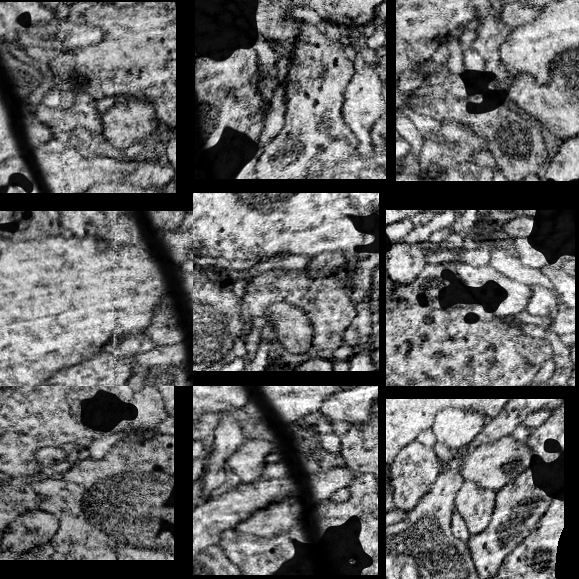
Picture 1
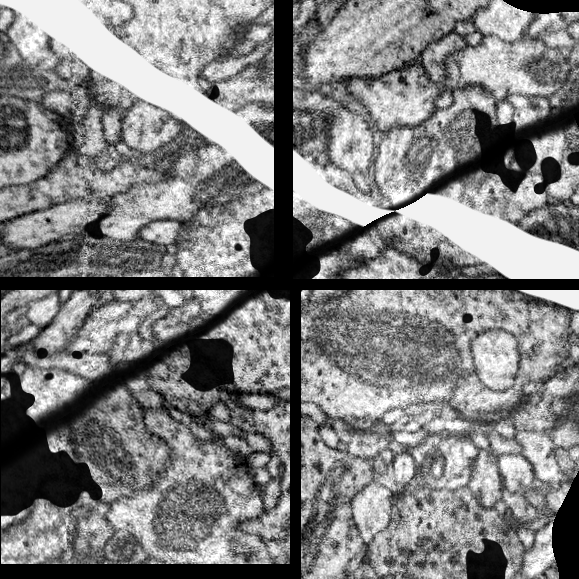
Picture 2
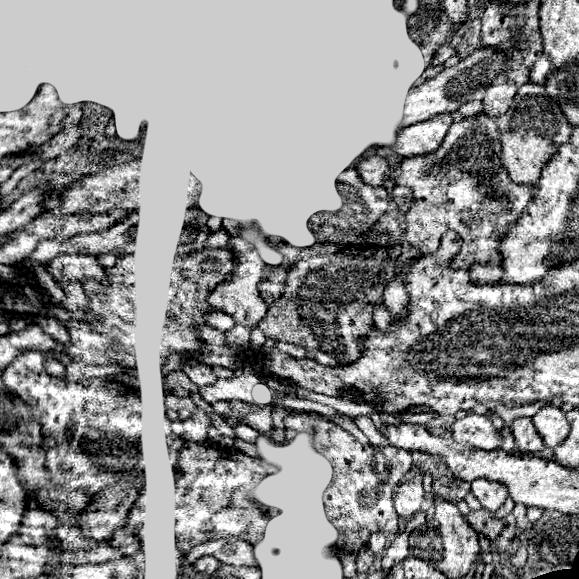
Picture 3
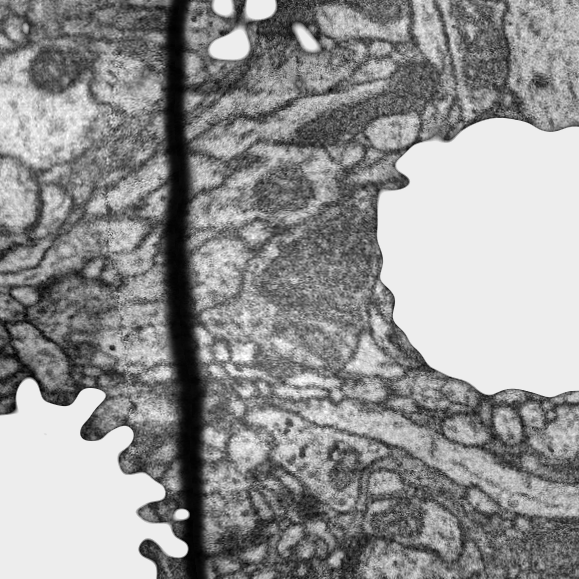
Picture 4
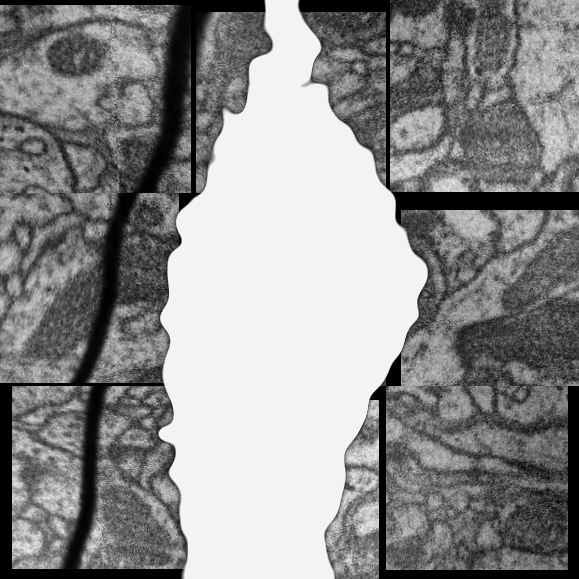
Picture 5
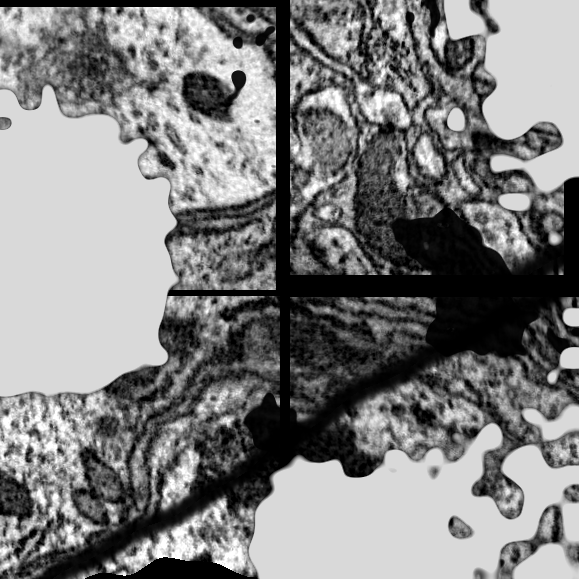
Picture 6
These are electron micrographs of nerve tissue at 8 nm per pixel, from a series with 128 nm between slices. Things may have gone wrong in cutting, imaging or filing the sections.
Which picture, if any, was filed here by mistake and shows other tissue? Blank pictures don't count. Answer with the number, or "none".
6

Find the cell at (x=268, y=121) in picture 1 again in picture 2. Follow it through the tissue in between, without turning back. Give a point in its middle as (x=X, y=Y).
(x=272, y=491)

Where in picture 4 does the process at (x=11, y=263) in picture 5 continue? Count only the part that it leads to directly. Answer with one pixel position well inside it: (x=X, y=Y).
(x=84, y=241)

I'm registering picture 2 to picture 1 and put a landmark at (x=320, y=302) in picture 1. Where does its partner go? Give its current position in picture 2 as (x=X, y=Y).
(x=523, y=332)

